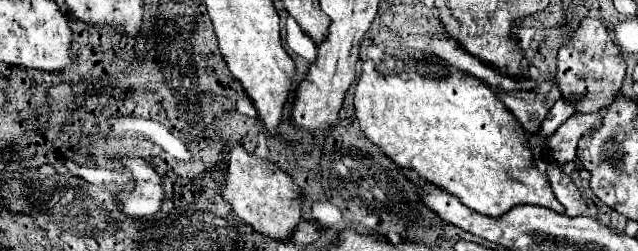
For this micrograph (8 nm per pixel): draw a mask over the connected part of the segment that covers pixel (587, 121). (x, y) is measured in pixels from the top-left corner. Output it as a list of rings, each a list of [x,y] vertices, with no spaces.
[[[575,112],[571,118],[567,118],[567,122],[563,126],[557,128],[555,134],[549,136],[547,156],[559,164],[575,160],[577,142],[581,140],[581,136],[589,130],[599,130],[599,128],[601,128],[601,114],[599,112],[593,112],[593,114]]]

